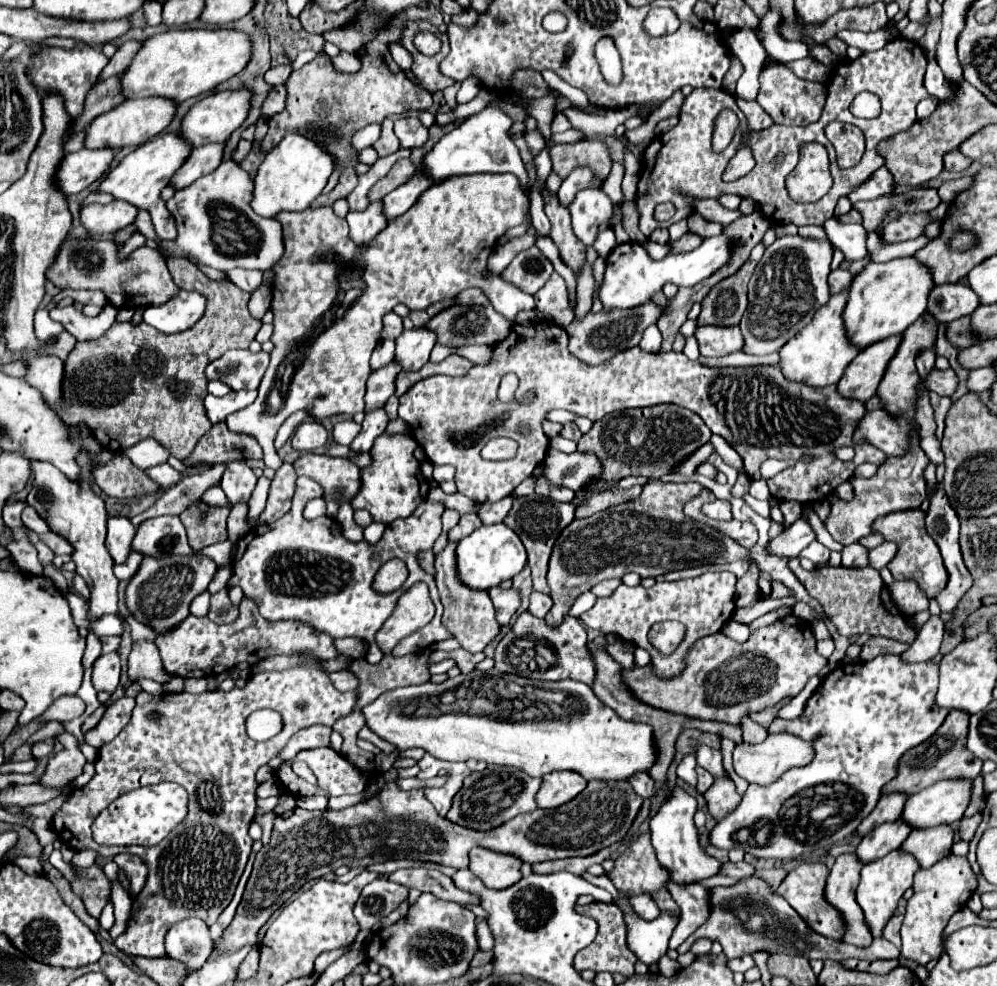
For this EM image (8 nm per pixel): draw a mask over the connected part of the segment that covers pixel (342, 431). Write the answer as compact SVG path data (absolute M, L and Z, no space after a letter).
M353 420L351 422L339 422L335 424L335 430L333 430L333 438L337 444L351 444L351 440L357 436L359 432L359 424L355 424Z

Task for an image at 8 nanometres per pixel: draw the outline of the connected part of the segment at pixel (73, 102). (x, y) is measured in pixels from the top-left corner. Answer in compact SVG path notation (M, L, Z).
M45 46L37 54L33 54L31 64L27 68L27 76L29 76L31 84L39 92L49 92L49 94L63 96L67 114L75 118L77 114L81 114L81 106L85 102L85 94L97 82L97 76L99 76L99 72L103 70L103 66L107 62L109 62L109 58L95 46L79 46L79 48L73 48L73 50L47 48Z

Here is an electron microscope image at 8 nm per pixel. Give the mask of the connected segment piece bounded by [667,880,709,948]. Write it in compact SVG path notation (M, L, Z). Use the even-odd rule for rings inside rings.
M667 882L667 890L681 910L681 920L669 940L669 948L677 948L709 918L709 890L699 884Z

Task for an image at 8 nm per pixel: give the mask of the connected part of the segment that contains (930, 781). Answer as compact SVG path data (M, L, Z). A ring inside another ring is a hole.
M951 710L941 728L923 744L911 748L901 756L899 766L897 766L897 776L883 786L881 794L917 794L929 786L933 786L939 780L973 780L981 772L981 760L969 754L965 742L967 742L967 724L969 724L969 714L961 714L961 710Z

